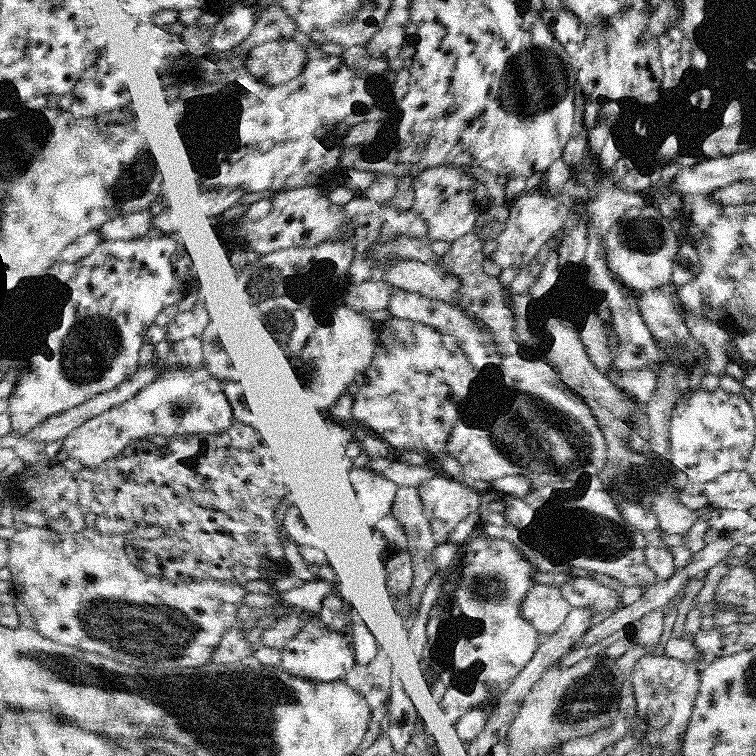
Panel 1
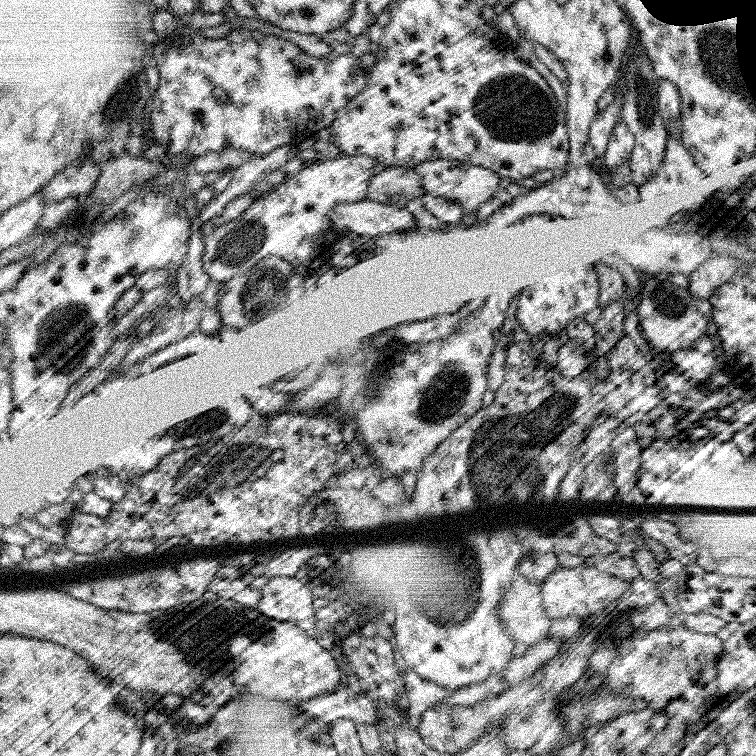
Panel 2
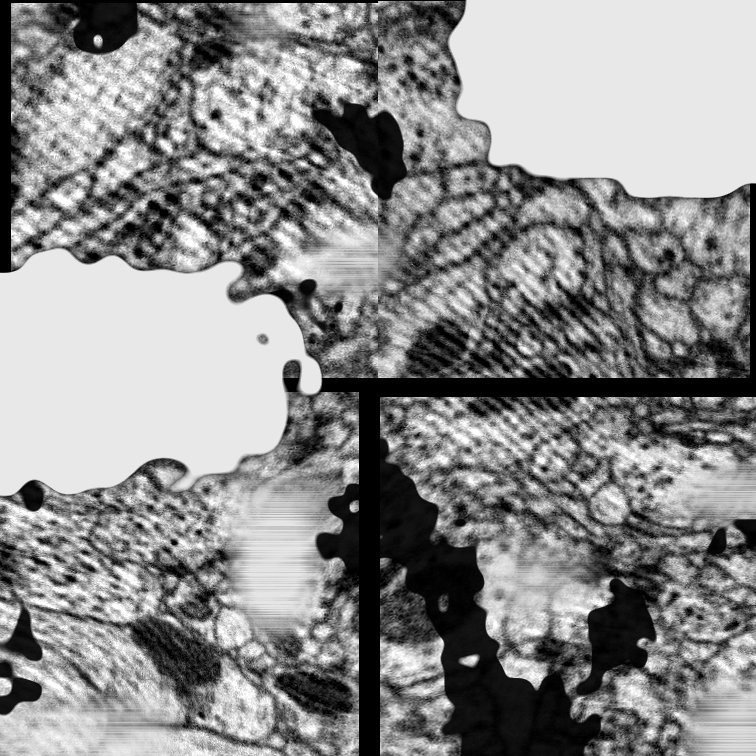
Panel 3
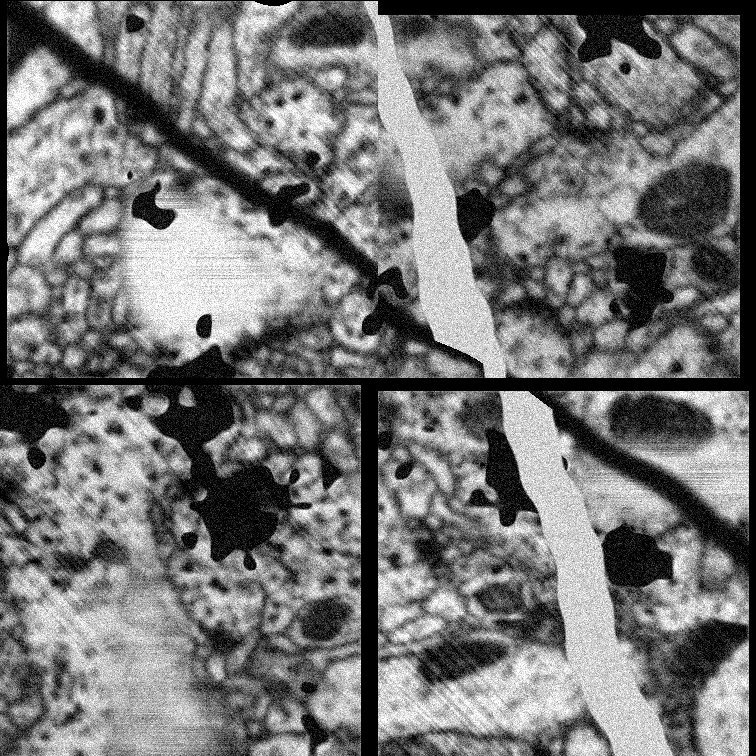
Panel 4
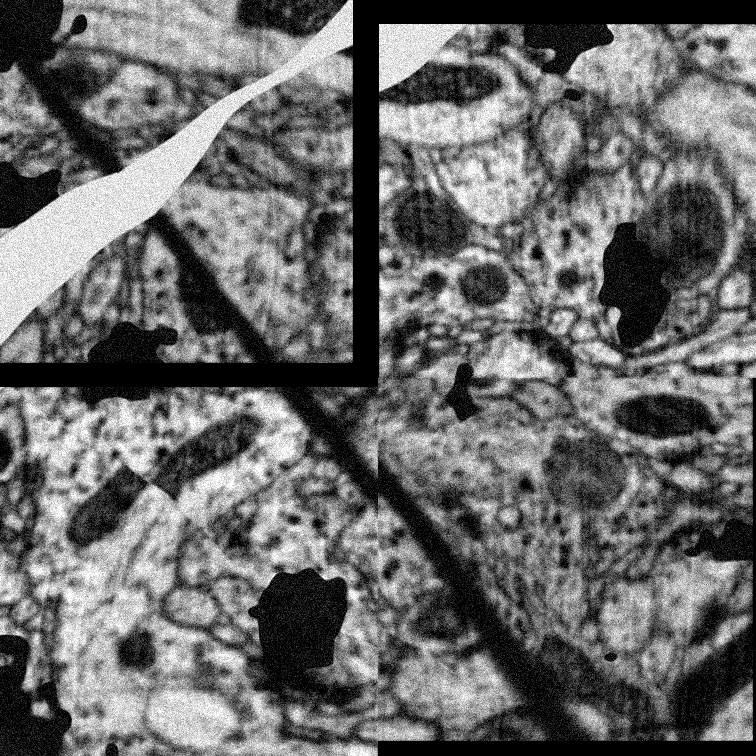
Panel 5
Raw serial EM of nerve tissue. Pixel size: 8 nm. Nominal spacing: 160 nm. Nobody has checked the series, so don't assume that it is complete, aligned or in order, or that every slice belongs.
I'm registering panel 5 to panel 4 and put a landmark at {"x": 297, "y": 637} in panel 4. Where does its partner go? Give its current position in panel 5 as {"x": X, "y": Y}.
{"x": 433, "y": 637}

